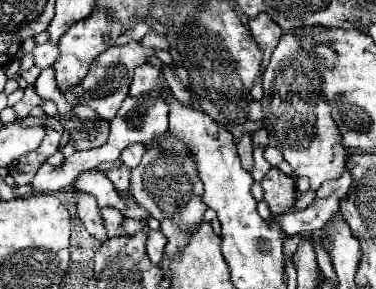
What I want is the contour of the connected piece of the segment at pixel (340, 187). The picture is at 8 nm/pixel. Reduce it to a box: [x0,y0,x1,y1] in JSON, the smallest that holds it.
[277,171,353,237]

